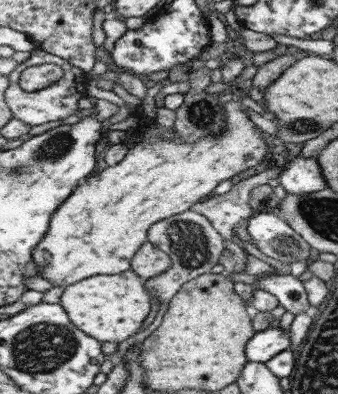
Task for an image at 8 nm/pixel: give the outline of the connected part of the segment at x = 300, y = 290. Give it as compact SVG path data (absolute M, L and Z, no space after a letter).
M270 273L268 276L257 275L253 288L263 289L272 294L278 300L278 306L291 314L311 313L311 306L307 303L304 285L297 277L287 275L276 275Z

